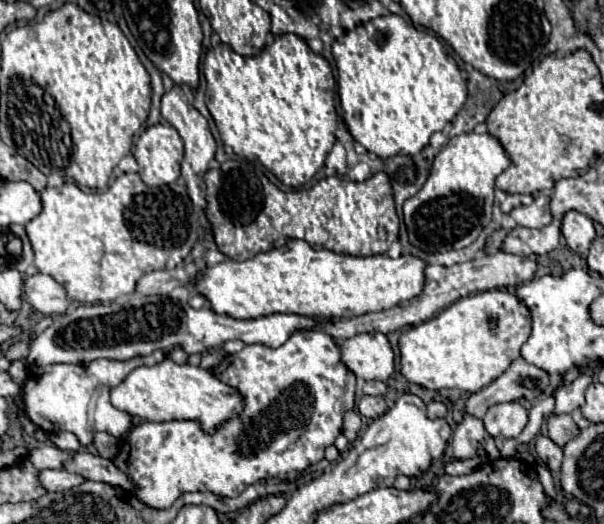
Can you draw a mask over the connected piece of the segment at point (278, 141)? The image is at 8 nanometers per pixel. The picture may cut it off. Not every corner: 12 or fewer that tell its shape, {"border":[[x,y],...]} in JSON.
{"border":[[296,34],[206,54],[226,146],[286,186],[336,142],[336,80]]}

